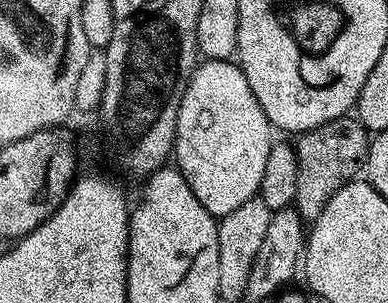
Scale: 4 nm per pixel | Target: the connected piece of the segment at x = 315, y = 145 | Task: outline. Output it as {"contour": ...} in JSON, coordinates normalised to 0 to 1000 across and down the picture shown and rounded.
{"contour":[[[884,383],[866,396],[845,396],[845,409],[825,409],[814,422],[786,432],[778,455],[763,469],[768,498],[768,551],[763,554],[763,647],[755,690],[768,696],[781,726],[807,726],[825,713],[830,690],[845,673],[845,660],[889,601],[915,597],[928,564],[943,545],[951,515],[951,488],[959,459],[956,432],[938,422],[938,409],[920,383]]]}

